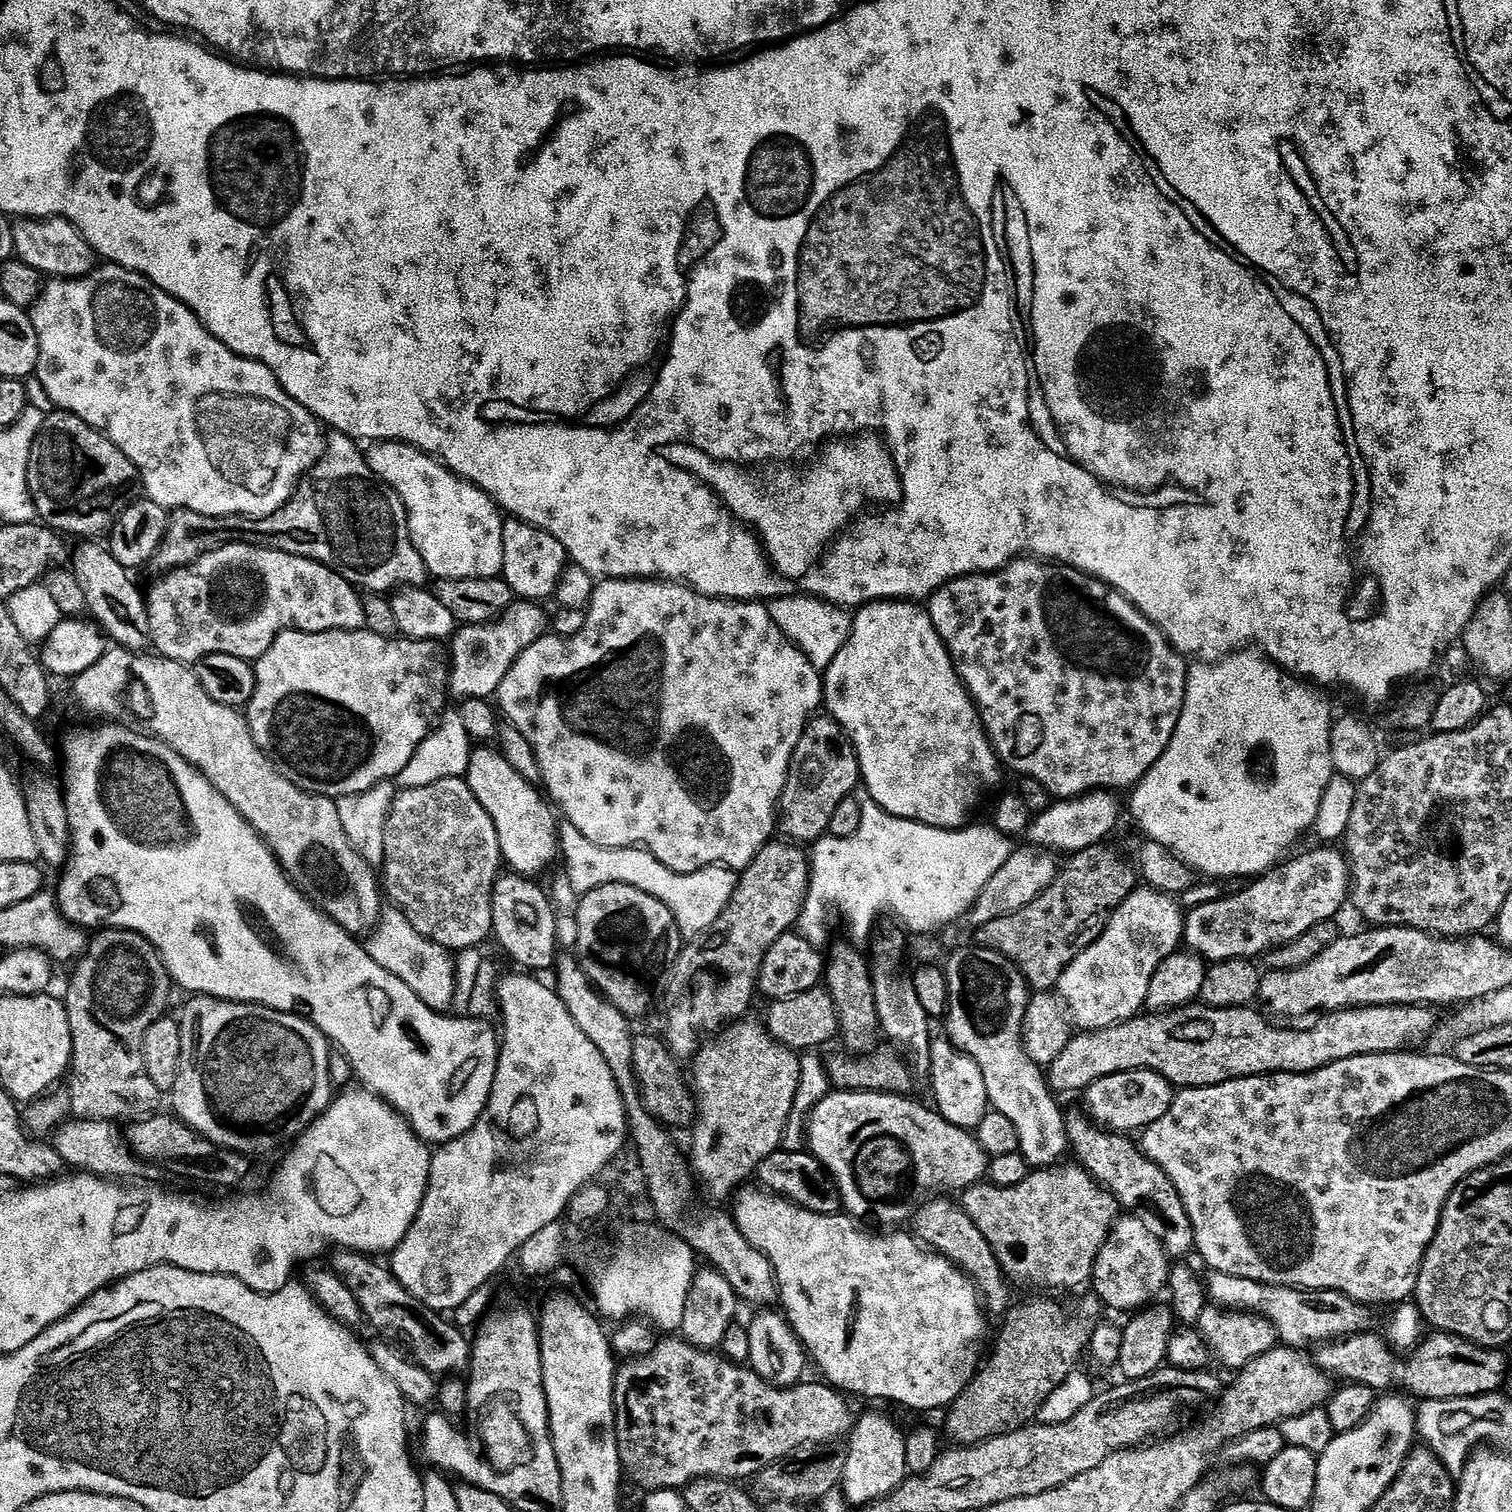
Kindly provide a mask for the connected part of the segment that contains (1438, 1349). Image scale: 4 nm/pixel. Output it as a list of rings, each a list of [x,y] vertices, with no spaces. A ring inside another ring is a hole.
[[[1440,1334],[1432,1335],[1436,1336],[1429,1335],[1411,1353],[1413,1356],[1404,1368],[1404,1384],[1413,1392],[1413,1397],[1426,1401],[1482,1396],[1497,1391],[1496,1383],[1504,1376],[1503,1351],[1493,1351],[1471,1342],[1457,1342]]]

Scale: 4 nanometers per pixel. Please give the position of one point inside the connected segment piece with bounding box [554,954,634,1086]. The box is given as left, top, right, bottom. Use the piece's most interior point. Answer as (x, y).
(601, 1021)

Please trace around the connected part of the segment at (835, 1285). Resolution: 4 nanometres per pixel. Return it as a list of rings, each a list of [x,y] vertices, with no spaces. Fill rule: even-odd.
[[[852,1220],[850,1226],[838,1228],[836,1236],[834,1236],[834,1228],[830,1224],[816,1224],[814,1226],[816,1236],[814,1238],[810,1236],[810,1240],[806,1240],[806,1238],[790,1240],[788,1244],[766,1244],[764,1242],[756,1247],[770,1261],[776,1272],[778,1300],[781,1305],[784,1303],[783,1311],[786,1313],[786,1319],[791,1324],[792,1331],[799,1336],[800,1343],[804,1345],[807,1355],[811,1359],[813,1356],[817,1366],[828,1375],[827,1383],[841,1393],[853,1392],[856,1396],[869,1396],[872,1400],[893,1400],[894,1403],[901,1404],[904,1408],[917,1408],[920,1412],[932,1412],[935,1408],[947,1409],[963,1394],[977,1367],[975,1348],[976,1343],[980,1340],[980,1335],[984,1332],[984,1316],[986,1317],[980,1294],[977,1292],[975,1284],[956,1265],[945,1259],[944,1256],[931,1250],[925,1250],[918,1243],[915,1235],[909,1234],[907,1231],[904,1233],[904,1230],[896,1230],[893,1231],[896,1232],[893,1236],[873,1234],[866,1240],[864,1232],[858,1238],[858,1234],[856,1234],[858,1230],[854,1230],[855,1224],[857,1221]],[[828,1244],[832,1244],[832,1246],[844,1244],[844,1246],[828,1248]],[[840,1258],[844,1258],[844,1266],[842,1266],[844,1270],[838,1266]]]

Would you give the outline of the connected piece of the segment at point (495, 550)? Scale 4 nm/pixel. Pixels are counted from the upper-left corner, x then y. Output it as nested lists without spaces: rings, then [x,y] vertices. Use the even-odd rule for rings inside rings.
[[[376,442],[369,448],[372,448],[366,455],[369,473],[373,477],[380,476],[381,485],[389,484],[393,488],[391,491],[404,509],[412,544],[423,558],[425,568],[437,581],[490,580],[501,575],[504,567],[502,535],[494,535],[493,540],[484,536],[488,532],[487,506],[468,504],[463,508],[456,504],[451,508],[447,490],[436,485],[450,476],[443,463],[406,444]],[[412,479],[420,481],[415,484]]]

